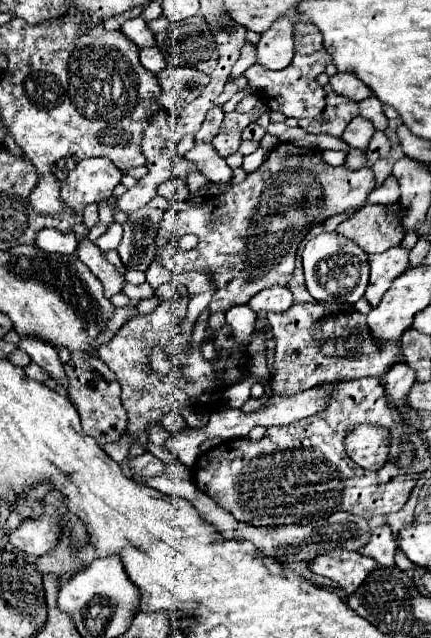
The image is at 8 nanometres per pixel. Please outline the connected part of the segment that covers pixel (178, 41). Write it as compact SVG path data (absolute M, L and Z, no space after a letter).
M193 16L189 20L181 20L177 24L171 24L167 30L155 34L157 46L165 56L167 66L195 66L197 70L203 70L211 74L217 64L217 42L213 32L209 30L209 24L203 16Z

